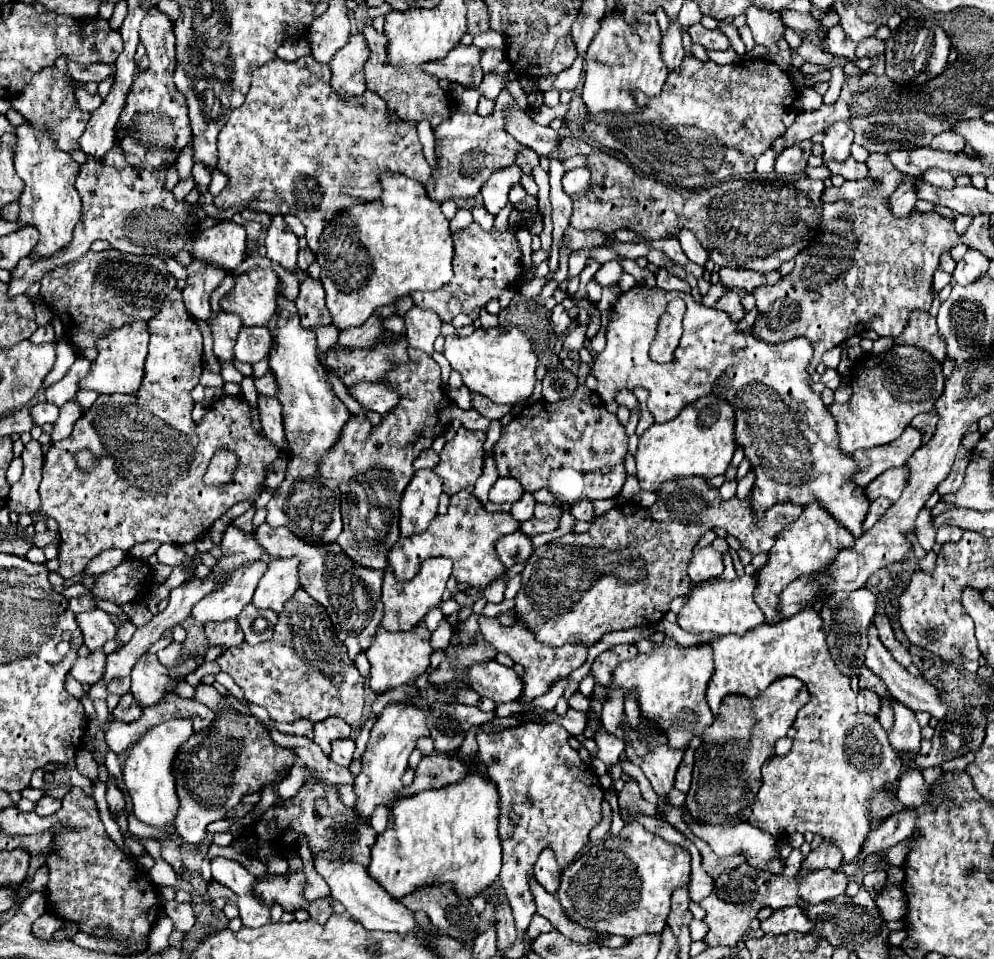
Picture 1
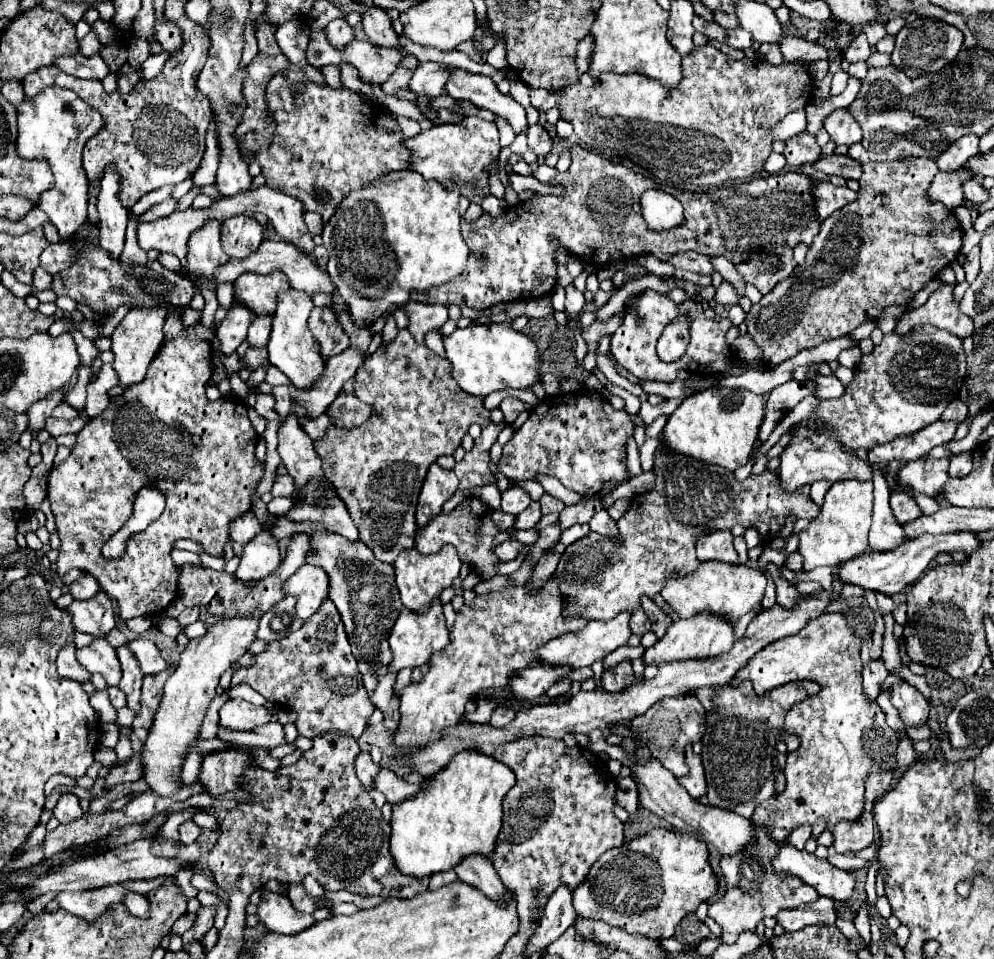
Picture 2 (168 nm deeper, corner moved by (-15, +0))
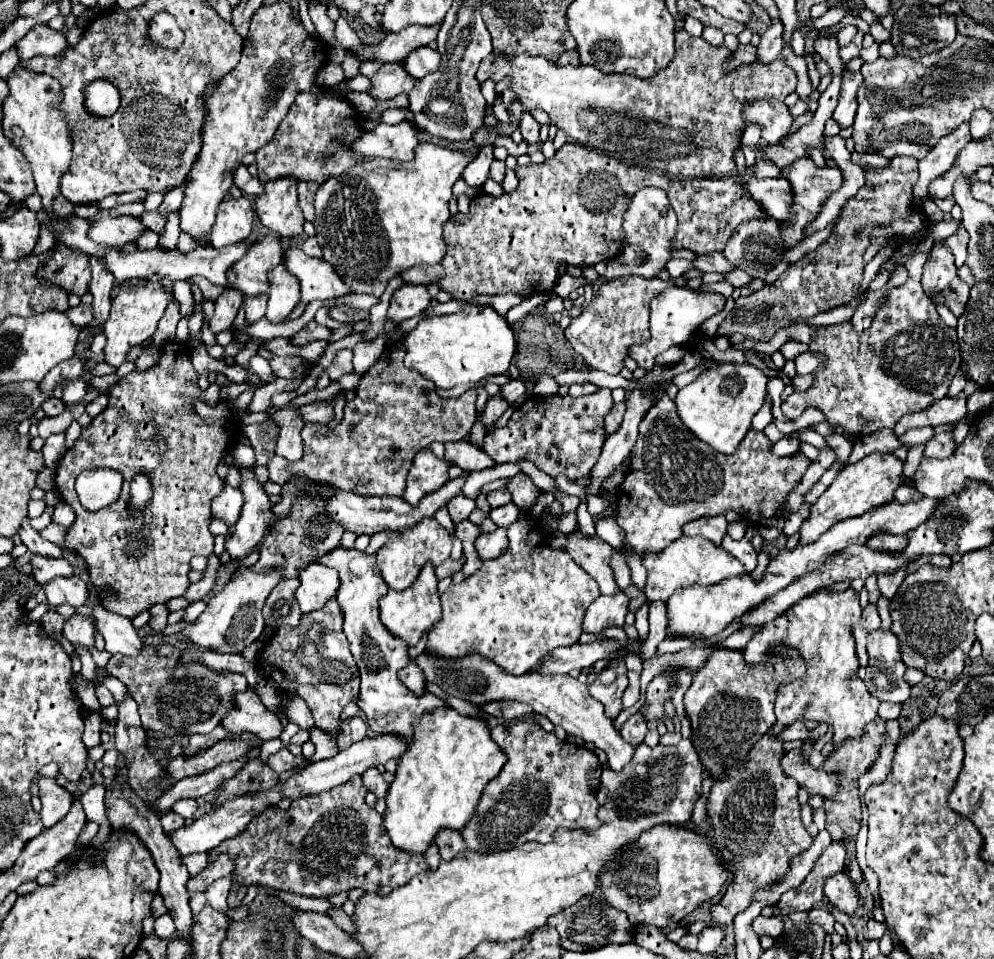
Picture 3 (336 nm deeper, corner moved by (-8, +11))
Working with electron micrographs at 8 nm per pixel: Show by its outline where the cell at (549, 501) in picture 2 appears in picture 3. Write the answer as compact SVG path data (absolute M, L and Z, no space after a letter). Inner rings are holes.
M518 473L516 477L510 479L508 483L508 491L512 493L512 503L516 503L518 507L522 505L532 505L536 501L536 497L540 495L540 489L532 483L530 477L526 477L524 473Z

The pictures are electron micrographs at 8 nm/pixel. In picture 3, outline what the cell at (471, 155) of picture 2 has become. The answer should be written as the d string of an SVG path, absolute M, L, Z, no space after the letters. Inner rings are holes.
M400 121L396 125L380 123L372 131L364 131L360 139L352 143L356 157L386 157L392 161L412 161L414 147L420 143L414 123Z

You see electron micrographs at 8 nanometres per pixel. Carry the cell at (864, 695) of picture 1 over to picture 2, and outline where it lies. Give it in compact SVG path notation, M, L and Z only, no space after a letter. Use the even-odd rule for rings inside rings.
M873 660L869 666L863 666L865 694L871 696L873 700L877 700L877 696L881 694L881 686L883 686L887 676L889 676L889 672L887 672L883 660Z

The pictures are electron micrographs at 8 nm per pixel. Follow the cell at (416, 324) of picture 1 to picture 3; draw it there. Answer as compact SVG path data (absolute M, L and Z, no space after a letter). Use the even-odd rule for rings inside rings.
M402 285L390 299L388 319L400 323L414 315L420 315L430 305L430 293L424 285Z

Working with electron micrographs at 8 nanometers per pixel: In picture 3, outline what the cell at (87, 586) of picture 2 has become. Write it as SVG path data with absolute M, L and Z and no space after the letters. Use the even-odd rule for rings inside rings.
M32 557L32 575L38 583L48 583L58 575L72 575L72 565L66 559L48 559L48 557Z

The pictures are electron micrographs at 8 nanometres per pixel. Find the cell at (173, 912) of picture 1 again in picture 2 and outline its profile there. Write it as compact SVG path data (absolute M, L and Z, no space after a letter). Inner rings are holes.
M183 914L183 916L179 916L179 920L173 924L173 930L175 930L177 934L187 932L187 930L193 926L195 918L197 918L197 914Z

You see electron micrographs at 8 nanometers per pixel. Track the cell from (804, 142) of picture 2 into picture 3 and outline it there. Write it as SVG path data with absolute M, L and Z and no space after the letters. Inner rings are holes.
M752 99L752 103L744 107L744 121L748 125L762 127L764 143L780 143L780 139L788 135L792 115L788 113L788 107L778 99Z

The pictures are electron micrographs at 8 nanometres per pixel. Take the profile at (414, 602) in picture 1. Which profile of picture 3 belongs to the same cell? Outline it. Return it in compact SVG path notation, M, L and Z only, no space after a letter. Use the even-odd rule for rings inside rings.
M428 517L428 519L422 519L418 525L414 525L412 529L390 535L390 539L376 551L378 569L390 589L402 591L414 583L416 575L420 573L420 569L424 567L426 561L440 565L444 559L450 557L450 549L452 549L450 533L434 517Z

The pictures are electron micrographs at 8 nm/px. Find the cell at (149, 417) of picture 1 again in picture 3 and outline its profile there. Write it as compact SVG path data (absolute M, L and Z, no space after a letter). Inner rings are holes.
M170 343L158 365L150 367L148 371L132 371L130 375L122 377L116 385L110 389L110 403L108 407L88 425L82 429L82 435L76 439L76 443L64 453L64 457L58 463L56 469L56 489L60 491L62 499L76 511L76 521L68 529L66 535L66 547L74 549L88 565L88 573L92 577L94 587L112 587L118 591L118 599L104 599L104 607L116 611L122 617L136 617L138 613L158 605L168 603L174 597L182 597L190 585L188 573L190 573L190 559L194 555L208 557L214 547L214 535L208 531L210 525L210 503L212 499L224 489L224 481L218 477L216 467L220 463L220 455L224 449L228 449L232 441L232 431L236 429L234 423L224 425L212 425L208 427L200 415L196 415L194 405L200 397L200 387L196 383L198 375L192 367L190 355L186 349L178 343ZM96 467L110 467L114 471L120 471L124 475L124 489L130 487L130 481L134 475L144 473L152 481L154 495L150 503L144 507L142 515L124 515L124 489L116 503L100 509L98 513L86 511L76 495L74 481L80 471L96 469ZM136 531L146 531L148 535L138 541ZM138 541L138 543L136 543ZM136 543L136 551L128 551L130 545Z

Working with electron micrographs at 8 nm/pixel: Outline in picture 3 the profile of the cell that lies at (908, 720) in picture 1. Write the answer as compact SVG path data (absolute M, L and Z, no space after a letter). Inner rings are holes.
M890 629L870 631L866 637L868 665L864 683L868 691L890 703L904 703L910 695L910 685L904 681L906 665L902 663L900 645Z

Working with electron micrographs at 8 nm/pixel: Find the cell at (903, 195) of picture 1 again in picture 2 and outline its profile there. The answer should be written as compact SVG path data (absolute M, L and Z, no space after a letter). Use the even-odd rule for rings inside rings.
M965 168L955 172L939 172L931 182L931 190L927 190L927 198L931 198L931 202L943 202L949 210L957 208L963 202L961 184L967 178L973 176Z

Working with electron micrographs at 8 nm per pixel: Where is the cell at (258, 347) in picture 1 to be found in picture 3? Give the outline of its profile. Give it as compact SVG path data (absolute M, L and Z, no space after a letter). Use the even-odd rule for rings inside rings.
M268 295L244 297L244 311L246 311L248 323L256 323L258 319L264 317L264 313L266 313L266 301L268 301Z

